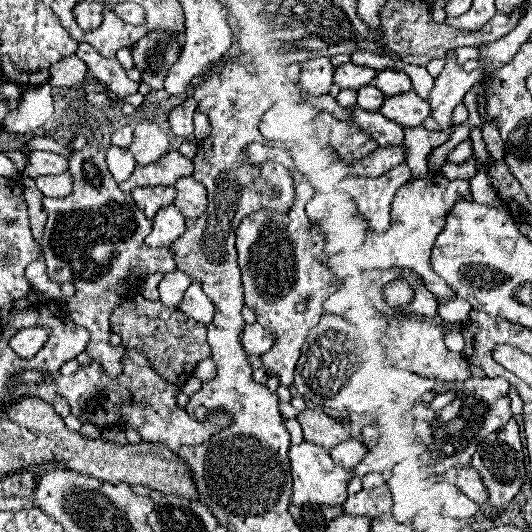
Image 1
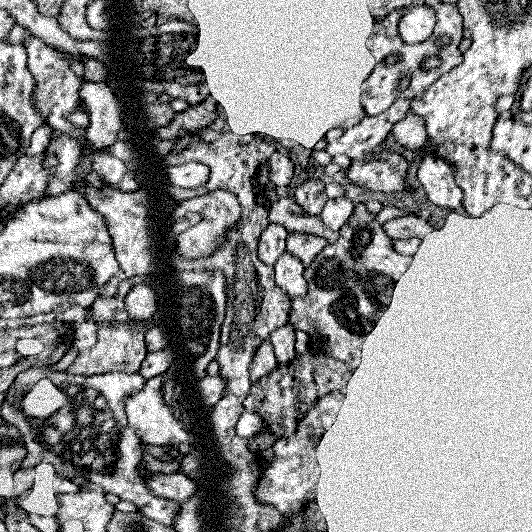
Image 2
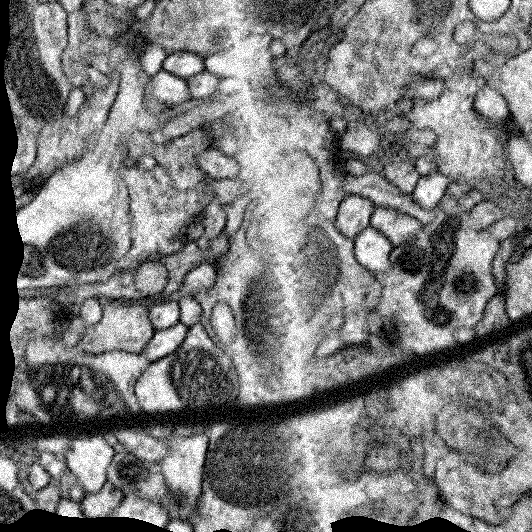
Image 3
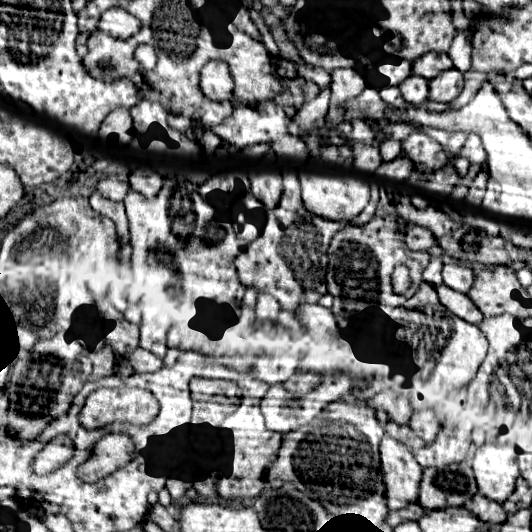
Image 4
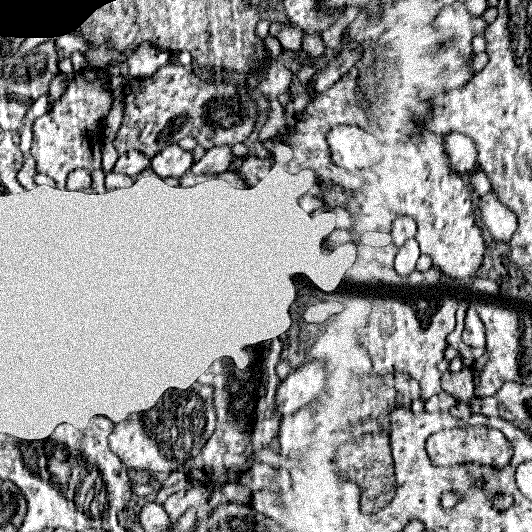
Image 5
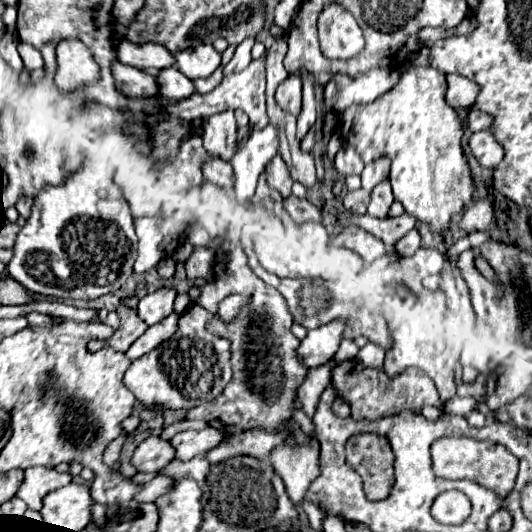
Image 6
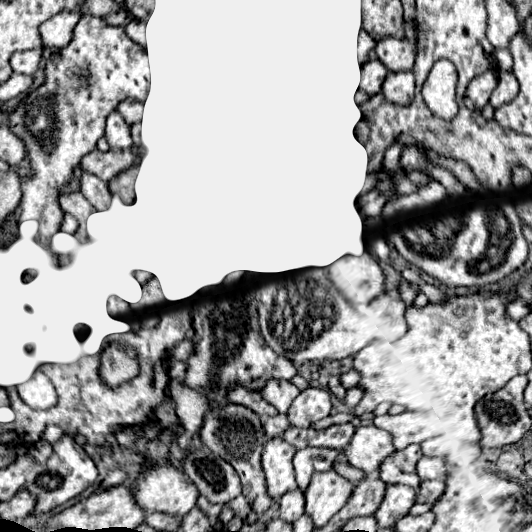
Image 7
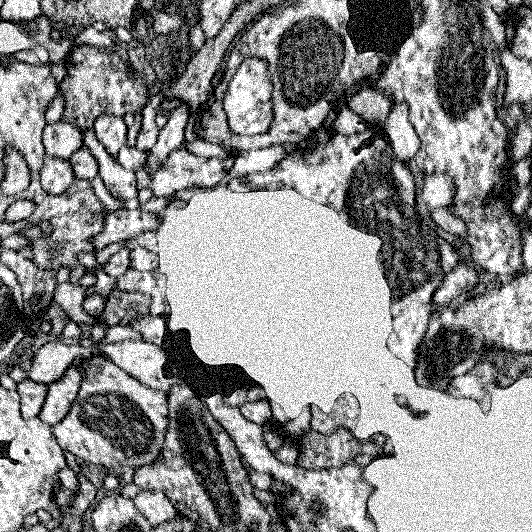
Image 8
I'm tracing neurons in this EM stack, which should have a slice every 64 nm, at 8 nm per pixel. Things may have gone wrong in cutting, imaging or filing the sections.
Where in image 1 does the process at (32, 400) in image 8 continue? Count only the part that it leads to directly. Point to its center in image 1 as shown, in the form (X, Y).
(418, 346)

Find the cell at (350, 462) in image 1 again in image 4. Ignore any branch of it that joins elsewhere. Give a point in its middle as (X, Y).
(424, 425)

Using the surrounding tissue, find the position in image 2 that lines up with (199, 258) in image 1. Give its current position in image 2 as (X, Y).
(261, 309)

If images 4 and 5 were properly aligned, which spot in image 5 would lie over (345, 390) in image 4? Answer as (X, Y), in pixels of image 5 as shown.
(225, 485)

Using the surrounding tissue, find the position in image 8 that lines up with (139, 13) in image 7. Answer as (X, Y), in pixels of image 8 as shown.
(319, 123)

